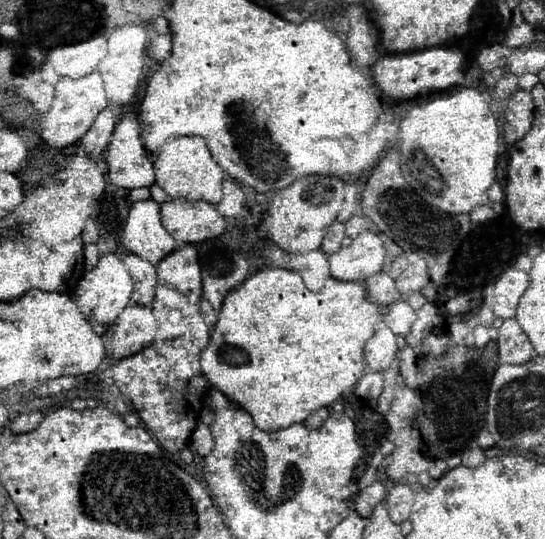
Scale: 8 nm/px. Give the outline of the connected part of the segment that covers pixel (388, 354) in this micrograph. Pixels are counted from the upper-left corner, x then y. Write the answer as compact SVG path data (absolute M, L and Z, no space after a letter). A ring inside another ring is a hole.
M381 326L379 330L375 330L375 334L365 342L363 346L363 362L369 370L375 372L383 372L391 366L393 356L395 356L395 334Z

